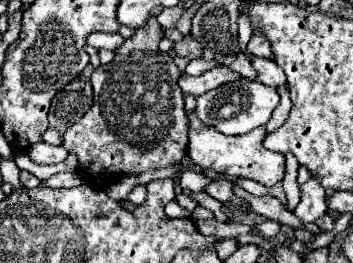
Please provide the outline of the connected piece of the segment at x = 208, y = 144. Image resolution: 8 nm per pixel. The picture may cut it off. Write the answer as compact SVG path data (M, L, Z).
M194 113L188 115L190 119L190 143L188 143L188 155L192 157L194 163L198 163L204 169L214 169L220 175L228 175L232 179L246 177L256 183L262 183L266 187L272 187L282 181L284 177L284 155L270 151L264 147L264 137L266 129L258 127L246 135L236 135L228 137L218 133L216 129L204 125Z

